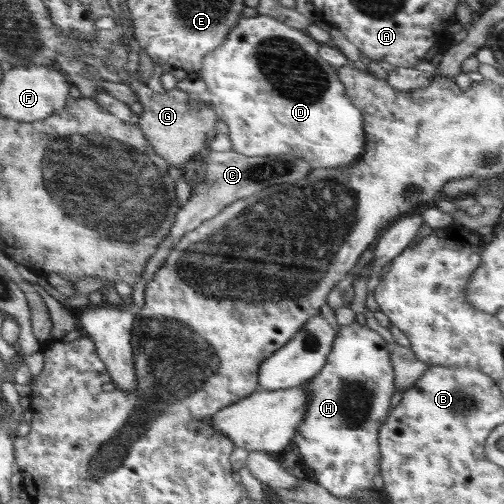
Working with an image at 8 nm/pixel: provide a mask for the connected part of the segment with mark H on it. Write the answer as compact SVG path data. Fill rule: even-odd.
M357 321L339 325L333 350L330 351L326 364L316 376L306 381L306 387L310 393L308 410L293 438L293 444L302 456L299 465L306 478L326 488L333 496L351 500L355 499L352 495L359 495L370 501L368 495L373 489L374 476L380 475L378 434L382 419L392 410L390 399L396 392L388 343L378 332Z

